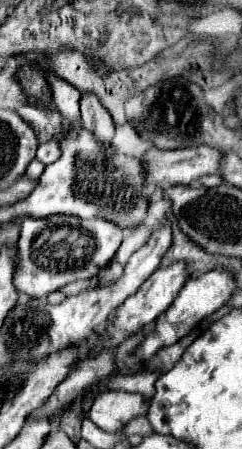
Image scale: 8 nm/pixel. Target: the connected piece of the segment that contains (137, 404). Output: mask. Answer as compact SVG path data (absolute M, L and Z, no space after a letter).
M105 392L101 398L95 398L89 410L89 420L103 430L119 430L131 418L145 416L147 410L149 402L141 394Z

